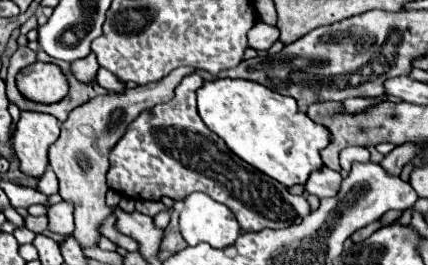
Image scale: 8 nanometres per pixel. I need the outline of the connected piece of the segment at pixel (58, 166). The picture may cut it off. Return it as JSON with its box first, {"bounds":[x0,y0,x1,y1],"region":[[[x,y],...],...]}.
{"bounds":[49,67,193,249],"region":[[[179,67],[171,71],[165,79],[159,83],[149,83],[143,87],[125,89],[121,93],[105,93],[99,95],[81,107],[75,107],[67,121],[61,125],[61,135],[57,143],[49,149],[49,163],[59,179],[59,195],[75,205],[75,239],[83,249],[97,247],[101,233],[101,223],[111,215],[111,209],[105,203],[105,195],[109,191],[105,183],[105,173],[109,167],[109,151],[111,147],[123,137],[127,125],[139,115],[139,111],[153,107],[155,103],[163,103],[171,99],[173,89],[179,85],[179,79],[183,75],[189,75],[193,67]]]}

